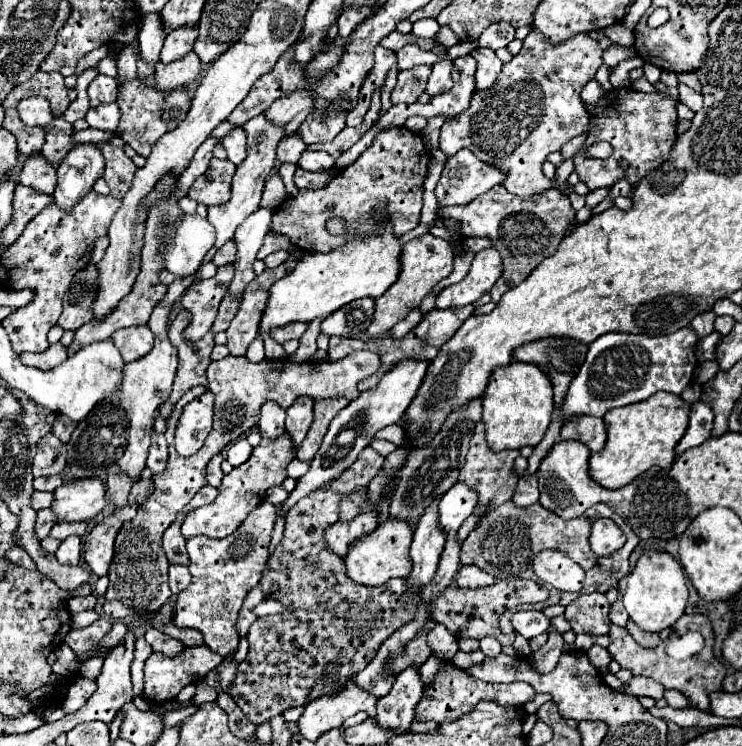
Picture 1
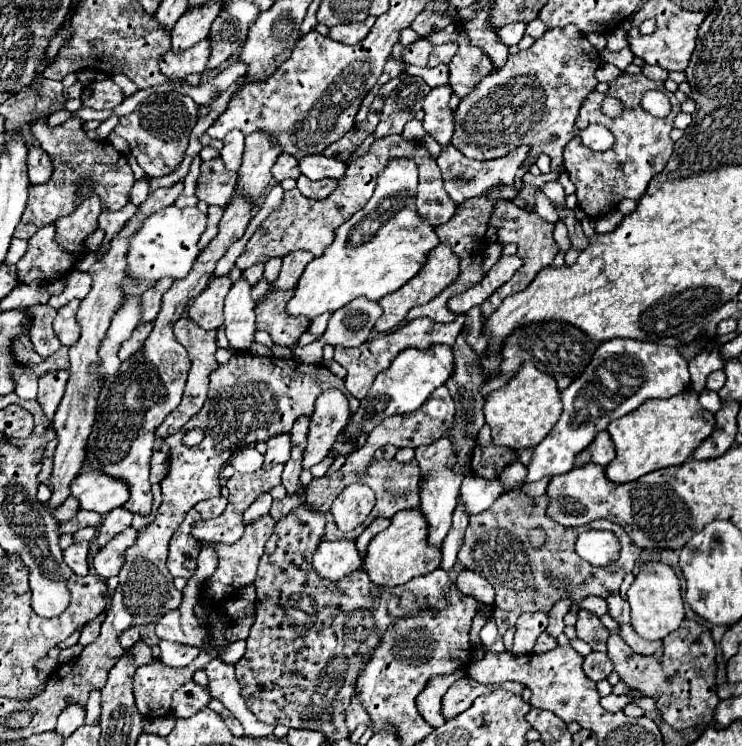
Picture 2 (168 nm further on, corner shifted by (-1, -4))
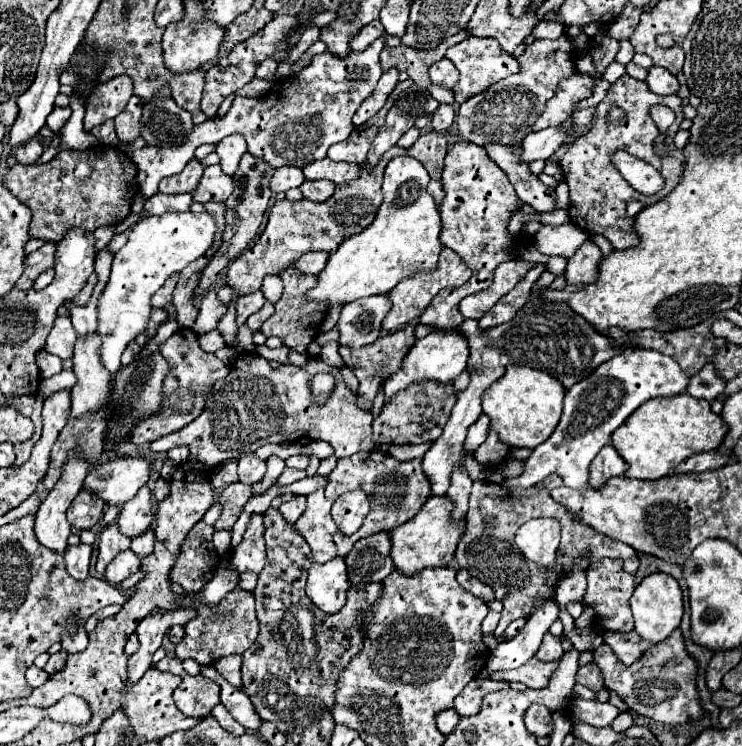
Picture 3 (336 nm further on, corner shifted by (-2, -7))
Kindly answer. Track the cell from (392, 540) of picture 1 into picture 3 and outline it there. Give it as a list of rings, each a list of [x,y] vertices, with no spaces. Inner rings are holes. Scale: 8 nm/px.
[[[430,497],[426,505],[416,513],[416,517],[392,529],[390,557],[394,561],[394,569],[400,569],[400,573],[412,577],[428,567],[448,567],[452,563],[456,543],[464,533],[464,521],[454,523],[450,519],[450,511],[452,503],[448,497]]]

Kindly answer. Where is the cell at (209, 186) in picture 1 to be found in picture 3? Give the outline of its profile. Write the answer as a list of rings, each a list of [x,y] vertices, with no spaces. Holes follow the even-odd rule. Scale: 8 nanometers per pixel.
[[[212,165],[204,169],[202,181],[194,191],[194,201],[198,203],[208,203],[208,201],[218,201],[224,203],[232,193],[232,177],[226,175],[220,165]]]

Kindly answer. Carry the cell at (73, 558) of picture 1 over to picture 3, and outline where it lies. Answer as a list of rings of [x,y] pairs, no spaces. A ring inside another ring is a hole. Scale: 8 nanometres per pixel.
[[[76,545],[76,547],[68,547],[64,551],[64,559],[66,559],[66,569],[74,579],[86,579],[88,577],[88,567],[90,567],[90,553],[92,547],[90,545]]]

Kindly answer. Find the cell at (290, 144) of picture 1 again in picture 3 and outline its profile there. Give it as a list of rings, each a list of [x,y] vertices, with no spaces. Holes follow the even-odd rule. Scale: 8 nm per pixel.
[[[284,165],[282,169],[276,169],[272,179],[270,179],[270,189],[274,193],[284,193],[292,187],[300,187],[304,183],[304,175],[302,175],[302,169],[298,167],[288,167]]]

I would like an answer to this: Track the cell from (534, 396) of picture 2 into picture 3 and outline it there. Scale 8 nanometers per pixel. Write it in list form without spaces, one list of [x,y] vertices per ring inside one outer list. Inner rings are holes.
[[[508,365],[506,373],[484,393],[482,409],[490,417],[490,429],[498,433],[502,443],[508,447],[534,449],[556,429],[556,421],[560,421],[562,415],[562,397],[564,387],[548,373],[526,365]]]

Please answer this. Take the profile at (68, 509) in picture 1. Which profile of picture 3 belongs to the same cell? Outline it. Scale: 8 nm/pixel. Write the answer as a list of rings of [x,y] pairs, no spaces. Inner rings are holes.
[[[116,457],[96,465],[84,479],[84,487],[106,505],[122,507],[150,477],[152,461],[148,457]]]

